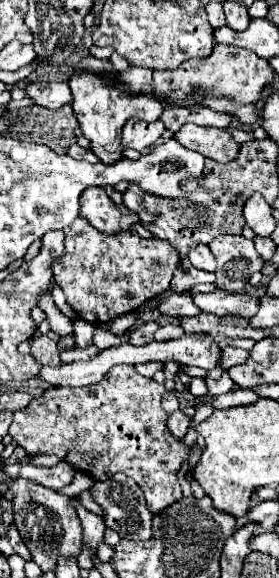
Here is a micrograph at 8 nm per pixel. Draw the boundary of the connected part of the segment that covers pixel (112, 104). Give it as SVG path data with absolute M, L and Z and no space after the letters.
M93 55L83 57L79 65L73 69L73 75L69 77L69 87L73 95L71 105L77 115L79 127L83 135L91 141L91 151L97 153L97 157L103 163L113 163L123 157L121 129L127 123L127 119L157 121L163 111L163 105L159 105L157 99L141 97L137 93L125 93L123 89L119 89L117 71L109 59L97 59Z

